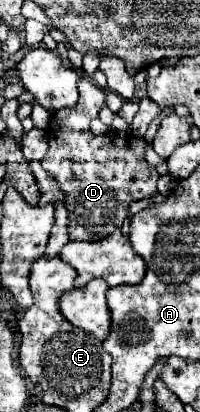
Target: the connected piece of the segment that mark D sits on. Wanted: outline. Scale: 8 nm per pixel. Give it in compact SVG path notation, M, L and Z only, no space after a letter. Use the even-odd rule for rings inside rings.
M80 79L78 85L80 99L70 109L60 109L52 113L50 127L48 127L48 153L42 159L42 167L54 177L58 187L62 189L66 197L66 209L68 209L68 235L70 241L100 241L102 237L112 235L114 229L122 227L122 221L128 217L128 207L132 201L148 199L152 193L156 193L156 179L158 173L152 165L146 163L143 138L137 137L96 137L90 131L90 121L98 117L100 109L106 107L106 91L94 85L88 79Z

